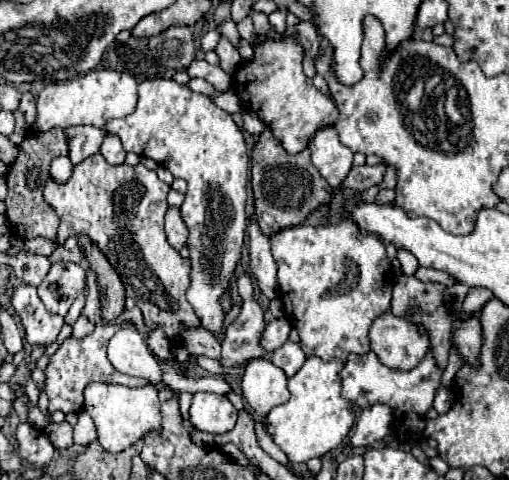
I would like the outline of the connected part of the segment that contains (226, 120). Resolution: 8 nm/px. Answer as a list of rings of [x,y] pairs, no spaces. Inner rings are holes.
[[[153,78],[139,84],[137,110],[125,118],[109,120],[105,130],[123,140],[125,152],[153,158],[175,178],[189,182],[181,204],[181,218],[189,228],[187,248],[191,262],[191,282],[185,294],[201,328],[223,342],[223,320],[227,312],[221,308],[221,298],[237,276],[247,228],[249,156],[241,128],[209,96],[197,94],[187,84],[177,84],[171,78]]]

